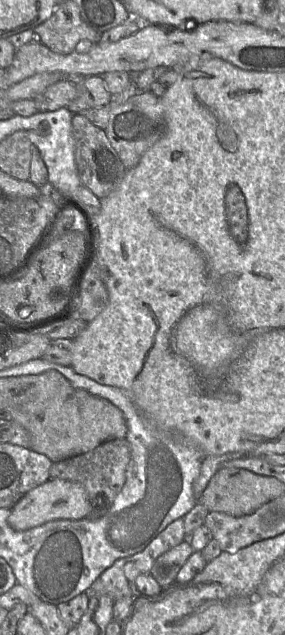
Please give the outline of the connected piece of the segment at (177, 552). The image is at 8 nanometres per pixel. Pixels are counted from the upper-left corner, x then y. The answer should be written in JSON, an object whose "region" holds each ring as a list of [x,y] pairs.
{"region":[[[185,539],[156,559],[151,575],[163,589],[173,586],[176,583],[178,572],[193,552],[191,543]]]}

